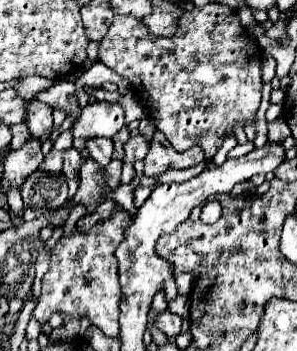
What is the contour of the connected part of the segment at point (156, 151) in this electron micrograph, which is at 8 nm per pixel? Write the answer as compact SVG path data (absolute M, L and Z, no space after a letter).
M155 133L151 145L149 145L149 151L143 159L143 173L147 177L155 177L155 175L161 175L169 169L187 169L187 167L193 167L197 163L201 163L205 157L203 157L203 151L199 147L191 147L183 153L175 151L171 147L171 143L167 143L165 135L163 133Z

